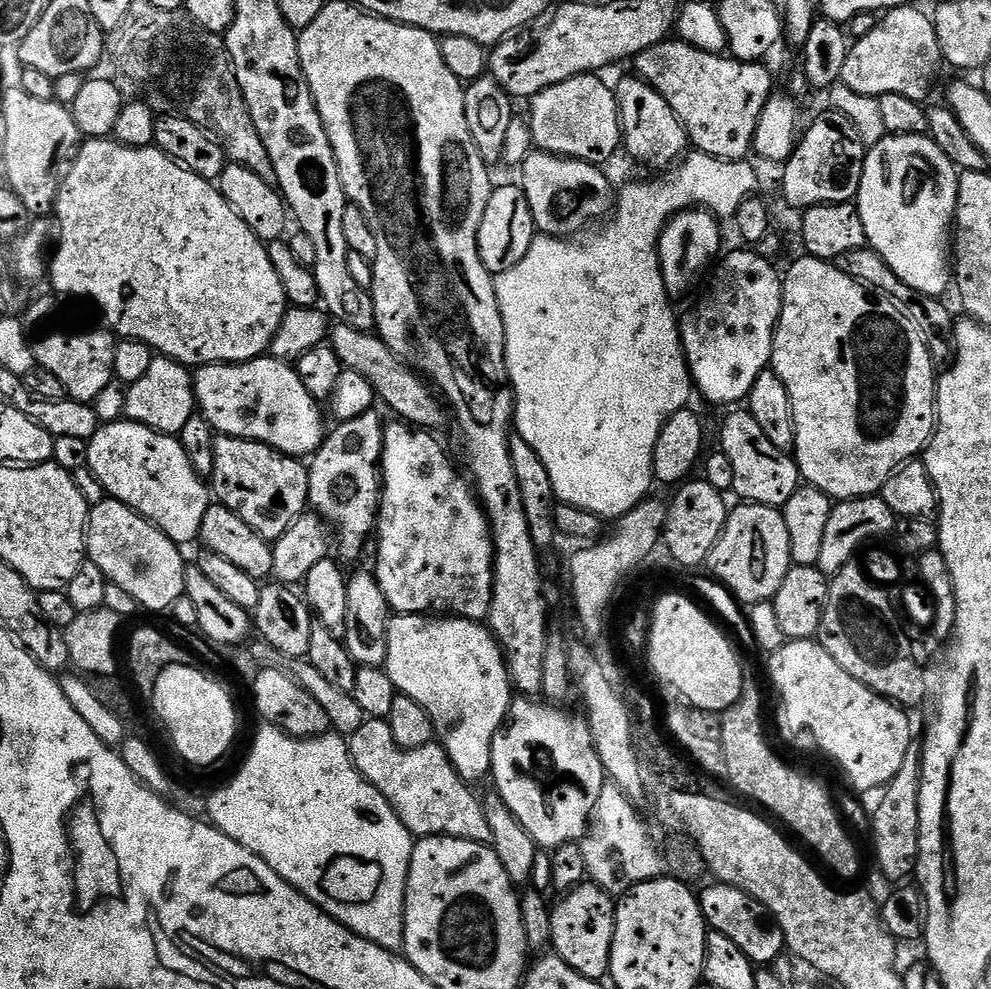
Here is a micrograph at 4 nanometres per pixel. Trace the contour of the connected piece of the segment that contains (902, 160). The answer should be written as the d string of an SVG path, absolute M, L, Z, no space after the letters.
M885 134L877 144L867 149L860 188L854 199L866 230L867 247L873 248L884 259L886 266L890 266L890 270L906 282L906 286L927 296L943 297L954 276L950 267L950 241L954 236L957 194L957 167L927 135Z

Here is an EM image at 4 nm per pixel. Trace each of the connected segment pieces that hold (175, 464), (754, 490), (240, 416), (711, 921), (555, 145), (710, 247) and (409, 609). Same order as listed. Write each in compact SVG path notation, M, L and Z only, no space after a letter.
M130 419L116 420L112 424L101 424L92 439L88 441L88 467L102 482L105 493L111 499L135 508L145 520L160 528L170 539L181 546L187 546L200 535L202 518L210 503L210 488L196 473L186 450L179 439L156 432L144 424L135 424Z
M732 410L724 420L720 428L719 451L730 458L734 465L734 482L731 491L740 495L741 501L750 504L761 504L771 508L783 509L786 502L801 487L802 477L800 467L789 453L778 450L770 438L766 438L762 426L758 426L757 420L747 410Z
M265 354L247 360L245 364L206 364L195 369L194 383L199 411L219 435L257 440L297 458L311 457L320 449L320 443L326 435L324 416L320 413L321 405L310 394L310 390L302 386L302 378L291 363L274 360L271 355Z
M712 882L709 888L699 889L698 899L704 923L709 929L718 934L726 934L726 938L730 938L730 942L734 942L734 946L738 946L742 954L749 956L753 964L772 966L780 955L785 955L784 932L772 914L766 910L766 906L762 906L762 902L755 900L750 894L729 884Z
M596 74L572 76L558 82L538 95L531 97L532 113L527 113L528 125L532 128L532 142L539 151L553 152L556 156L569 156L575 160L589 160L592 164L603 165L616 151L622 148L620 107L616 105L616 93L600 81Z
M688 209L677 213L668 221L659 238L659 260L669 296L679 298L686 293L719 257L722 244L719 224L719 219L704 209Z
M399 418L385 423L384 445L380 455L380 475L382 487L380 490L380 510L374 529L374 540L380 545L376 548L376 581L386 598L389 609L396 614L447 614L452 618L463 618L484 622L488 619L490 602L492 601L492 587L494 586L494 558L496 547L492 544L492 530L488 527L488 518L484 514L483 507L478 499L477 493L470 487L469 481L462 475L461 469L452 465L450 457L444 453L444 448L435 440L431 431L415 427Z

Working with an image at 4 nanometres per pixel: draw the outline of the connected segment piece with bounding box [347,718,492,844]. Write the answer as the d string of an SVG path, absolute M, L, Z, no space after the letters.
M365 719L354 734L347 737L348 752L352 755L354 766L371 784L390 802L390 806L398 814L398 818L406 826L413 837L453 836L459 840L473 840L475 844L488 844L492 839L490 825L486 823L486 814L481 797L471 792L469 781L463 780L458 770L450 762L448 752L439 742L433 742L417 748L403 748L394 742L394 734L390 734L387 719Z

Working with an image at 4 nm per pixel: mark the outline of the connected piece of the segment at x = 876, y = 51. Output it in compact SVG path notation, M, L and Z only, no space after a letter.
M915 5L898 6L888 10L870 33L851 45L840 80L858 94L877 98L886 93L902 94L904 98L923 103L941 64L935 21Z

